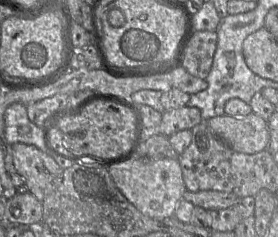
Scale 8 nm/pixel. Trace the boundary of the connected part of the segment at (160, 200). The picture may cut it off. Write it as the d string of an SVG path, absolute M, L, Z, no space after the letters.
M132 157L108 168L116 187L145 216L164 220L175 215L178 203L187 191L178 160Z

